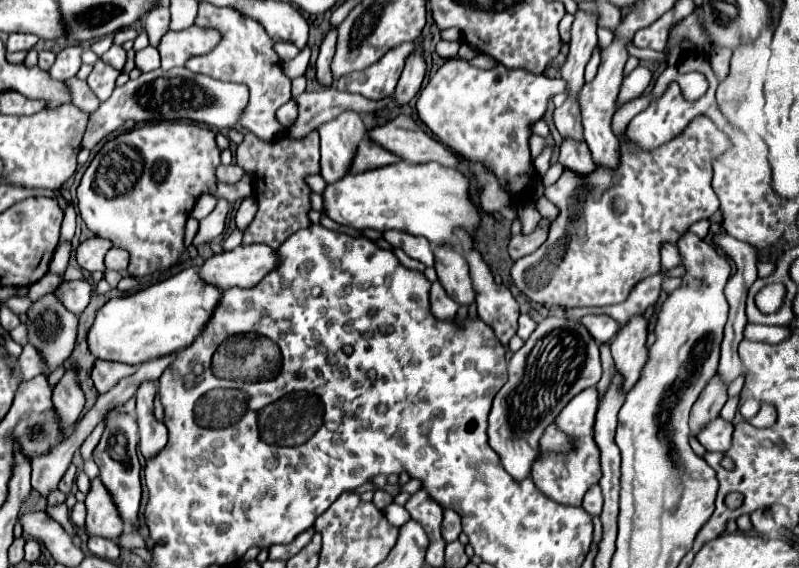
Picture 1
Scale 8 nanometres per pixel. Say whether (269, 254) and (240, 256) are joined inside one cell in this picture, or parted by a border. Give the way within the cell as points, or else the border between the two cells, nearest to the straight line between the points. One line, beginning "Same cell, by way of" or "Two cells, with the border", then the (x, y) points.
Same cell, by way of (254, 251)

